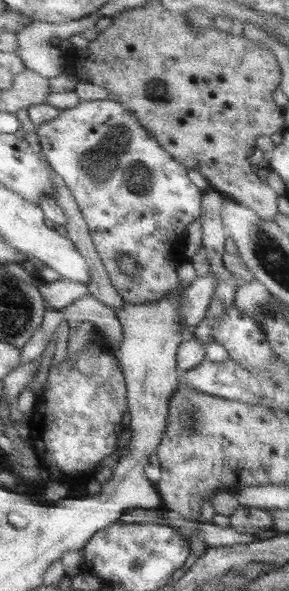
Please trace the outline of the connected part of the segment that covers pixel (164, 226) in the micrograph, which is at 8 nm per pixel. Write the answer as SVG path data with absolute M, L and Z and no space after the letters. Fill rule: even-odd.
M110 97L82 100L74 107L61 110L54 119L36 128L41 152L70 188L90 228L106 273L125 302L142 305L174 293L180 285L178 266L188 260L184 245L187 243L187 227L201 218L203 192L190 180L187 167L160 145L134 111ZM119 257L134 260L140 266L138 273L132 277L122 273L117 260Z

